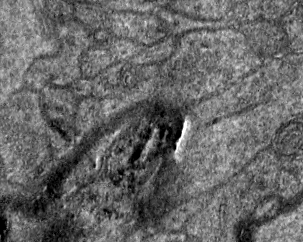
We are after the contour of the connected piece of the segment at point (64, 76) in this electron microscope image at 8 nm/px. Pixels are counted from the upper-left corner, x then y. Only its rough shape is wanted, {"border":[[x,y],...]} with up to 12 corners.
{"border":[[75,18],[56,24],[58,54],[34,61],[25,88],[69,87],[82,78],[92,31]]}

